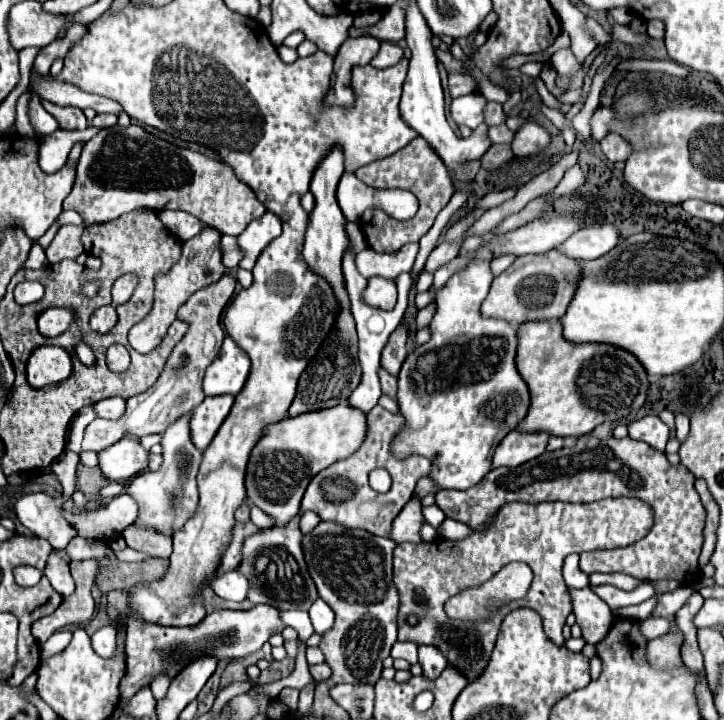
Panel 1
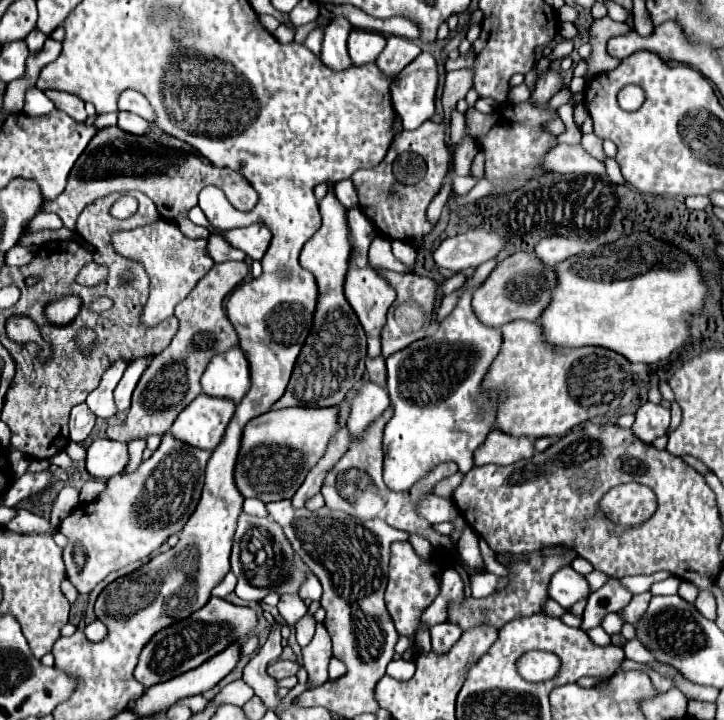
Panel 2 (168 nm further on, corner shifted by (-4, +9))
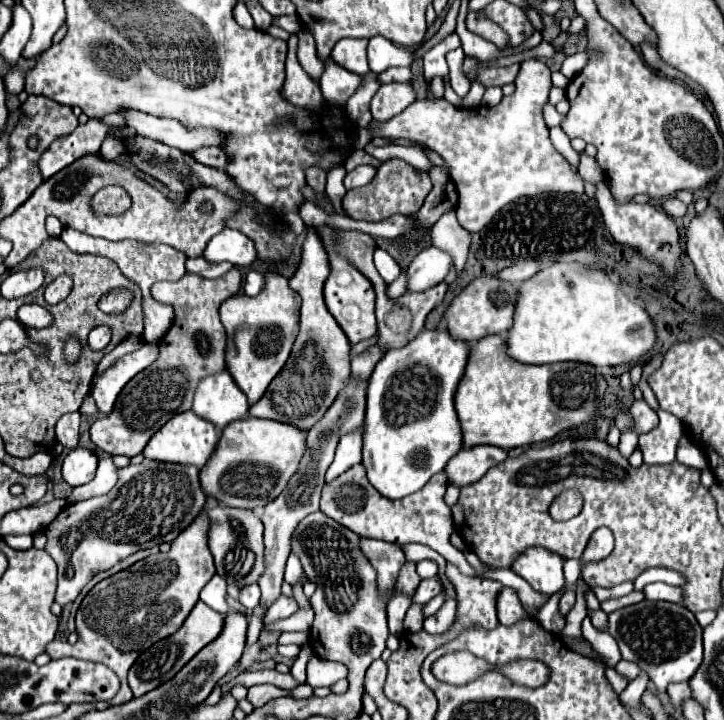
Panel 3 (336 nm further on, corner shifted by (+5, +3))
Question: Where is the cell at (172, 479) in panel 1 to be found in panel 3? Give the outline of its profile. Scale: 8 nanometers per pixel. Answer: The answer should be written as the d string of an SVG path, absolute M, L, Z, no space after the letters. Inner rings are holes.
M143 460L139 466L117 468L117 478L119 480L109 494L67 505L44 530L48 539L44 549L59 568L55 602L61 606L73 602L83 586L93 578L93 574L115 566L119 560L135 554L137 550L153 548L163 542L173 542L203 512L207 504L207 496L199 486L199 468L195 466L159 464L153 460Z

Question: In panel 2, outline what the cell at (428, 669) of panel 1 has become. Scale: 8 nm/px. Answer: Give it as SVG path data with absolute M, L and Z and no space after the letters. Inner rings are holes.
M442 622L430 628L430 636L432 636L432 650L436 654L446 654L450 646L454 646L454 642L458 642L458 638L462 636L462 630L456 624Z

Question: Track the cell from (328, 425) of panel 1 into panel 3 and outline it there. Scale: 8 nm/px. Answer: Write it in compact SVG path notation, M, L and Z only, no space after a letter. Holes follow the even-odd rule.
M245 418L227 424L217 442L217 452L201 468L201 488L219 504L235 508L259 508L275 500L287 486L305 452L305 432L275 420Z

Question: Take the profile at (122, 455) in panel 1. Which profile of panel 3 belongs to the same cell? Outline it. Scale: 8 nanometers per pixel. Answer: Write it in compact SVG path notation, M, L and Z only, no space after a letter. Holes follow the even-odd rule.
M75 448L71 450L63 460L63 480L69 486L81 486L85 482L91 482L97 470L97 456L87 448Z

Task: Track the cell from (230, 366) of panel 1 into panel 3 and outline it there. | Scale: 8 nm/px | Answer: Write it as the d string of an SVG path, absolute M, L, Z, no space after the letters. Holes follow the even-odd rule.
M223 370L201 380L191 410L217 428L225 428L229 422L249 416L247 404L247 396L237 388L231 374Z

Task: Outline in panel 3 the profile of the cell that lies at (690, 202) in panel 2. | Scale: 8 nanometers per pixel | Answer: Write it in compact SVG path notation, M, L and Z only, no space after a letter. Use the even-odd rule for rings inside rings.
M667 198L667 200L663 202L663 210L665 210L667 214L675 216L675 218L681 218L681 216L685 216L687 206L685 206L683 202L679 202L677 198Z

